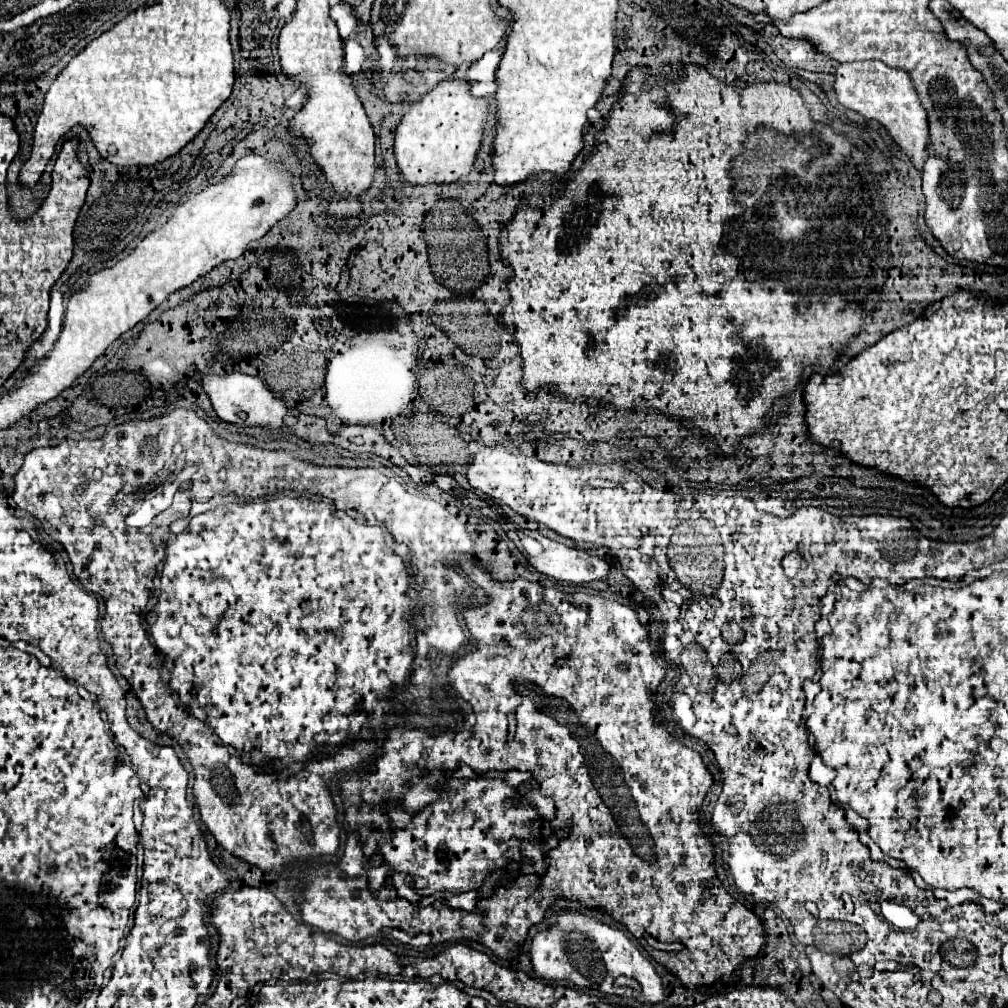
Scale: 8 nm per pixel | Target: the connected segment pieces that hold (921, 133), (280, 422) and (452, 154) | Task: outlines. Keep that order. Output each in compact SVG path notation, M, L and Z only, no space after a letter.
M878 60L846 62L840 64L836 70L834 90L838 102L844 108L854 110L864 118L880 122L890 132L890 136L898 142L898 146L910 156L914 166L922 170L926 160L926 144L928 144L928 118L908 72L900 68L892 68Z
M232 372L232 374L202 374L202 388L208 394L214 412L224 422L234 422L238 426L272 426L280 428L284 426L286 408L280 400L272 396L272 392L254 376L248 376L244 372Z
M456 70L450 78L438 82L430 92L412 102L400 120L396 128L394 156L398 170L410 184L456 182L472 170L480 152L484 126L492 112L486 96L474 96L470 86L472 80L464 78L462 70Z

